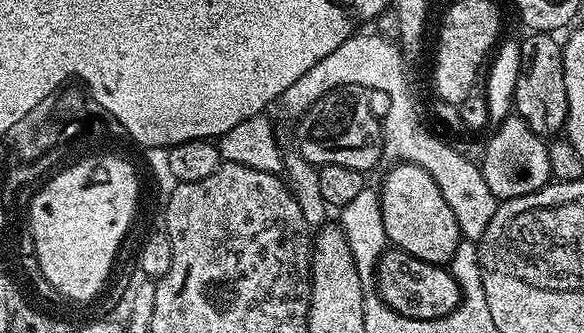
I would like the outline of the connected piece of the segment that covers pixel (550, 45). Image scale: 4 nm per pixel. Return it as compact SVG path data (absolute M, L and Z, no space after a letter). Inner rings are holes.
M532 32L519 45L517 64L520 74L513 102L514 112L544 139L554 138L564 132L567 123L567 88L563 74L563 46L558 36Z

